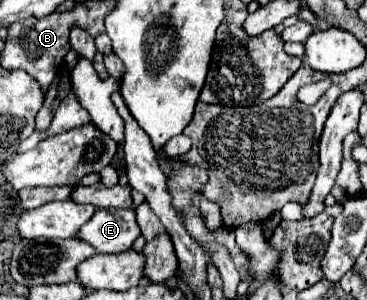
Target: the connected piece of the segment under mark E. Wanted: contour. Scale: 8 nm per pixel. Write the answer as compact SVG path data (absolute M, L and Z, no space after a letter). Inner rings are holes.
M101 208L93 218L81 226L77 238L93 246L101 254L115 254L131 248L133 240L141 234L135 210L131 208Z

